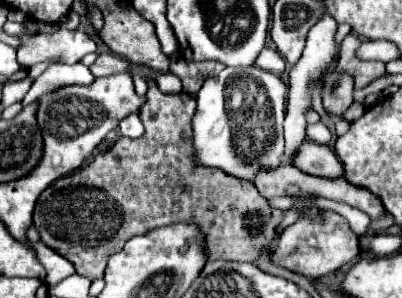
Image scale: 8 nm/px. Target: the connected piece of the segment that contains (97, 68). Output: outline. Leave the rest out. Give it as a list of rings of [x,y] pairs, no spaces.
[[[106,50],[100,52],[96,62],[90,66],[90,72],[94,76],[110,76],[114,72],[128,72],[128,70],[130,70],[130,64],[126,60],[118,58],[112,52],[106,52]]]

